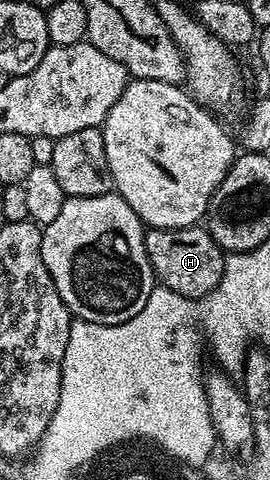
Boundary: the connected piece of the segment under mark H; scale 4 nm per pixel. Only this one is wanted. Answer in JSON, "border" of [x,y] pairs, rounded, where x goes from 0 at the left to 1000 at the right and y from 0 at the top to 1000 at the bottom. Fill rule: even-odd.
{"border":[[[737,469],[652,477],[548,475],[530,496],[559,563],[600,600],[633,602],[674,619],[748,623],[785,610],[804,590],[819,590],[833,527],[763,475]]]}

